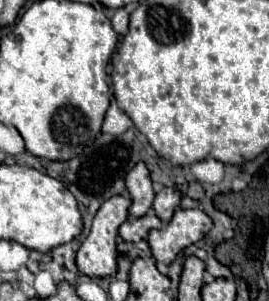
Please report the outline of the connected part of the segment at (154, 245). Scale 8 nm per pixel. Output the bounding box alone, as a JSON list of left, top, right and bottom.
[147,209,211,265]

